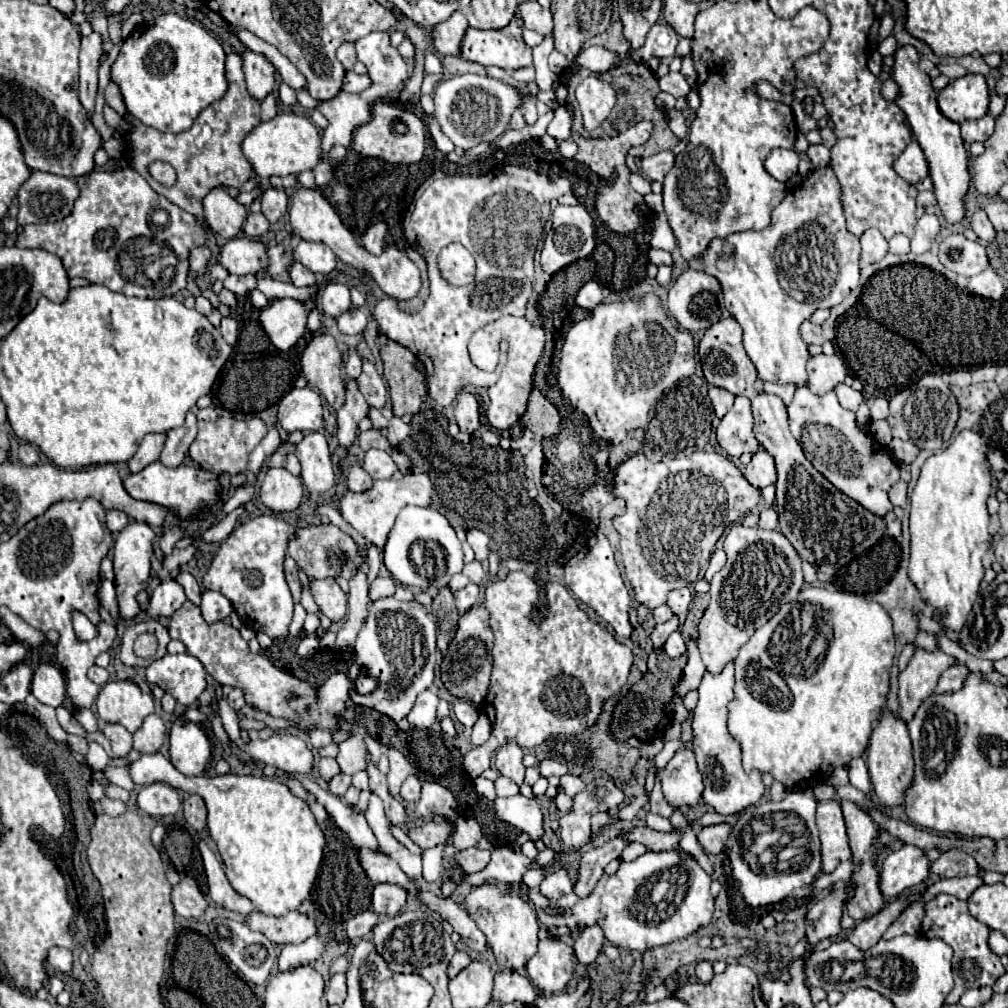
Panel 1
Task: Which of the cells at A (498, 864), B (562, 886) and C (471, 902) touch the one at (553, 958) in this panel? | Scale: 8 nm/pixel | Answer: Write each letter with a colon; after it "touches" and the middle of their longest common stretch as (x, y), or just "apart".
A: apart
B: apart
C: touches (533, 955)

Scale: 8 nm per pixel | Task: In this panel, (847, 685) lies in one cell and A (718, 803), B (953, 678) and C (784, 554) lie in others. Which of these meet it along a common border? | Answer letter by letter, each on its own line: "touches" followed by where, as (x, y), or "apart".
A: touches (729, 731)
B: apart
C: touches (759, 628)

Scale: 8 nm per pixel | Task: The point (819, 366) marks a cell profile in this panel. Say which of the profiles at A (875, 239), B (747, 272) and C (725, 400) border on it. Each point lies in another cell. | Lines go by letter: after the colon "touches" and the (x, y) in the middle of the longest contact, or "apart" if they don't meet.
A: apart
B: touches (806, 370)
C: apart

